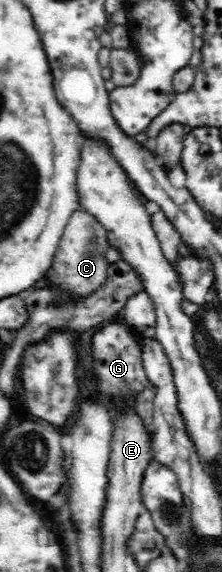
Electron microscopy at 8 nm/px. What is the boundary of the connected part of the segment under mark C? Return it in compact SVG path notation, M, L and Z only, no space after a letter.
M82 205L73 211L63 231L53 263L43 277L45 281L43 287L55 291L53 303L57 307L64 307L72 301L84 301L92 297L106 283L108 267L111 265L106 258L106 251L109 248L106 235L106 229L103 229L97 219L87 213Z

